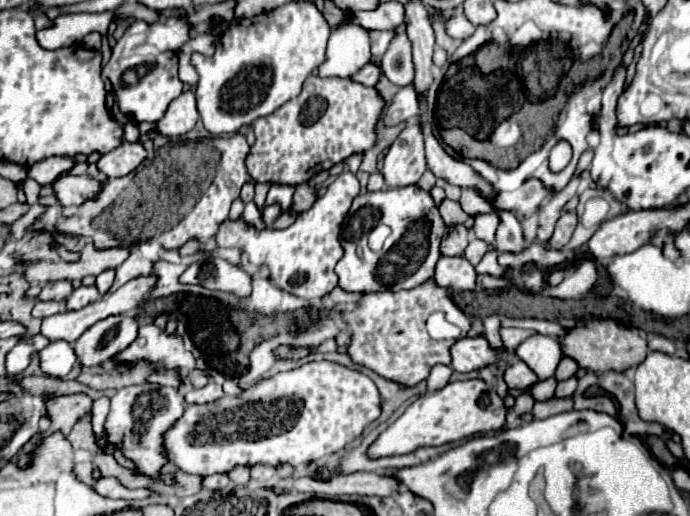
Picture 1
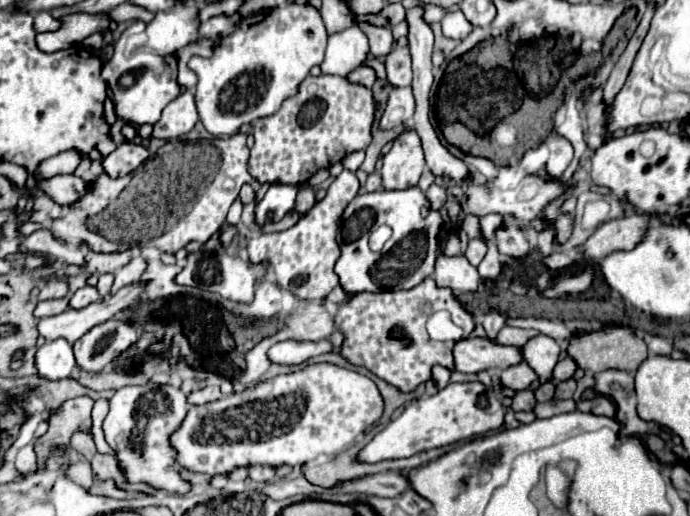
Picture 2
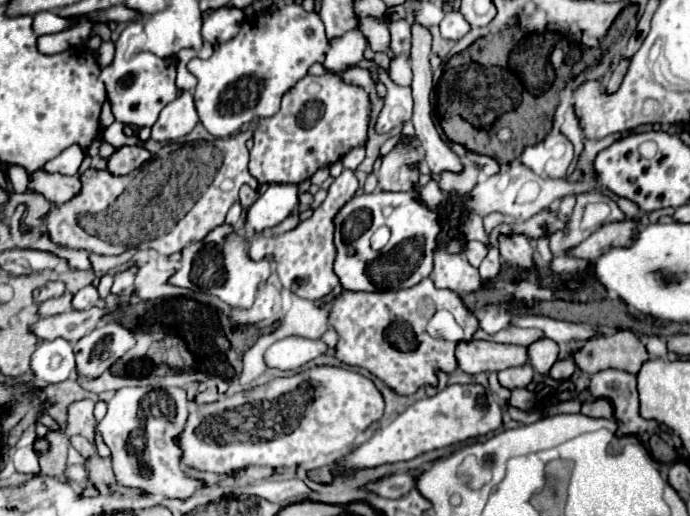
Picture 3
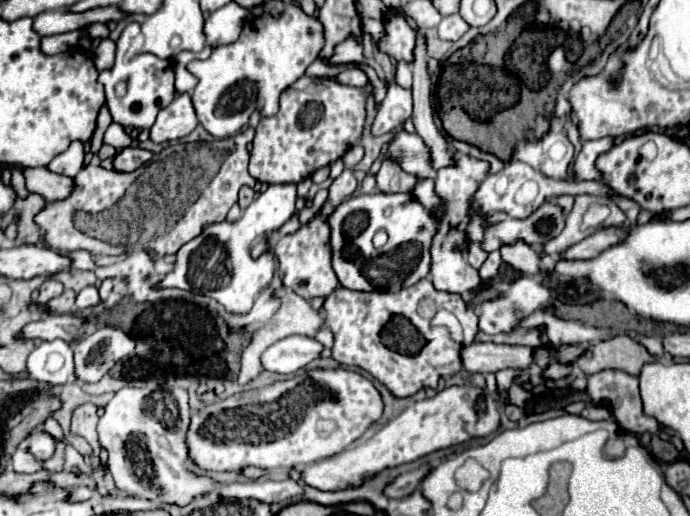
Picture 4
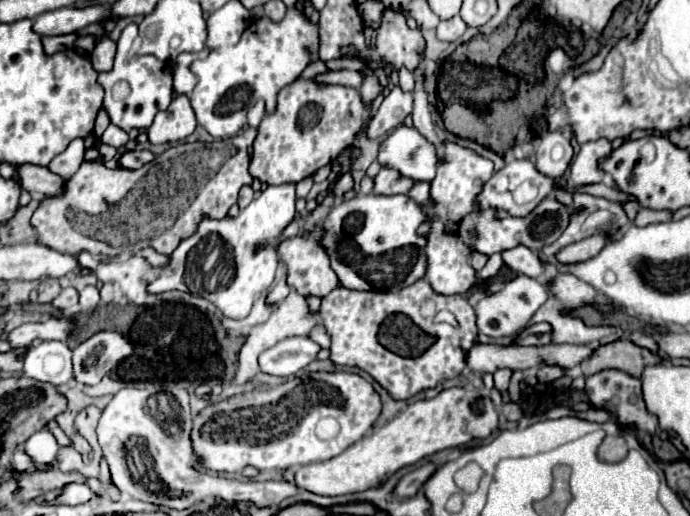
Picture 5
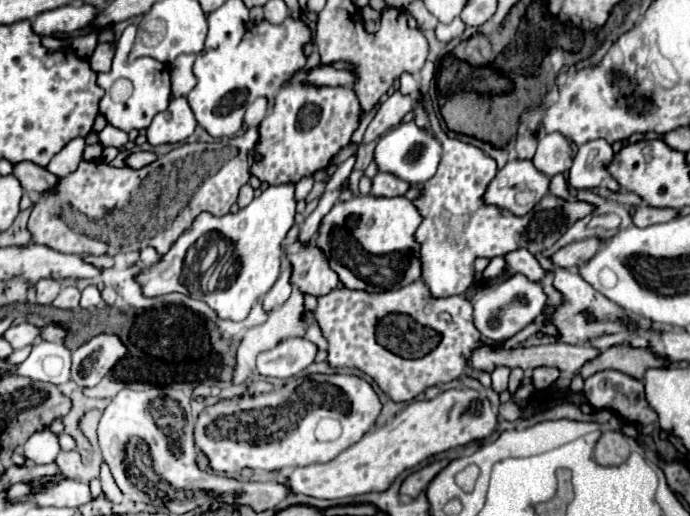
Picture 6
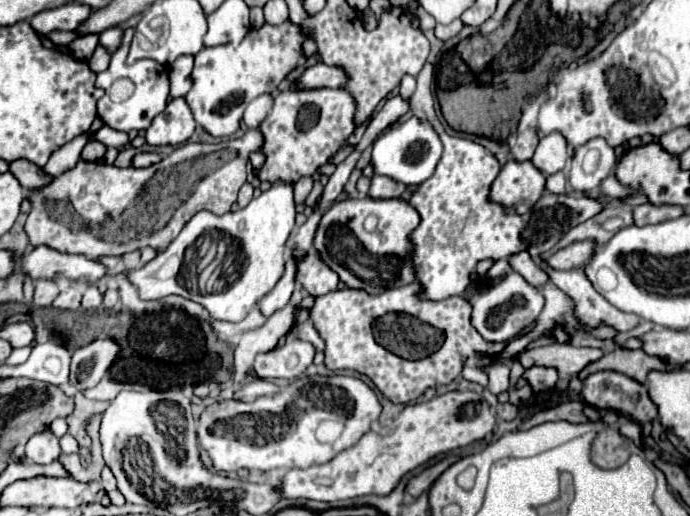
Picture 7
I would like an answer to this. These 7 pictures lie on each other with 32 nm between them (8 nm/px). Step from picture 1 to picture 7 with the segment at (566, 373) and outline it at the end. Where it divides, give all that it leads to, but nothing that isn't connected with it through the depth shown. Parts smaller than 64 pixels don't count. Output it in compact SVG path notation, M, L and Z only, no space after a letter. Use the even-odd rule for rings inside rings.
M544 366L526 368L522 376L524 376L524 380L532 386L534 392L550 390L550 388L554 388L554 384L556 384L556 380L558 380L556 368L544 368Z

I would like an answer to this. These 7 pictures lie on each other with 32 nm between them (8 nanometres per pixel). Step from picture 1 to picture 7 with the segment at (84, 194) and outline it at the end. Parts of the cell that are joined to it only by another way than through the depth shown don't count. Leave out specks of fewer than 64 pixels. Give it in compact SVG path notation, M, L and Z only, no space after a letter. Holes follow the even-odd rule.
M12 160L10 162L10 172L16 176L16 180L20 182L20 186L24 190L42 188L52 180L52 176L44 174L40 170L40 166L36 166L36 164L28 162L28 160Z

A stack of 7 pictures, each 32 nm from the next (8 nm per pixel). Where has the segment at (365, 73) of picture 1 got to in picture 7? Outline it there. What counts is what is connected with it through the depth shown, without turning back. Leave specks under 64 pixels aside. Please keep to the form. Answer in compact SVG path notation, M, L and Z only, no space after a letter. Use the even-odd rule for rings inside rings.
M316 62L306 68L292 84L298 90L316 90L316 88L340 88L346 84L346 74L340 68L326 66L324 62Z

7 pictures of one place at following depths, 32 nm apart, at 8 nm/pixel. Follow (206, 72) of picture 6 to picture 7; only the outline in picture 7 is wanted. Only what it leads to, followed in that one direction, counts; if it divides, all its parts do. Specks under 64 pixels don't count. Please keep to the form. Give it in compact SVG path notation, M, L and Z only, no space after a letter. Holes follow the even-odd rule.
M290 20L280 26L264 24L260 30L250 30L244 40L234 46L232 52L222 52L222 46L202 48L194 56L194 70L190 74L192 88L184 96L194 120L212 136L230 136L238 130L244 108L260 94L276 94L280 82L292 72L296 66L304 64L302 42L304 34L300 26Z

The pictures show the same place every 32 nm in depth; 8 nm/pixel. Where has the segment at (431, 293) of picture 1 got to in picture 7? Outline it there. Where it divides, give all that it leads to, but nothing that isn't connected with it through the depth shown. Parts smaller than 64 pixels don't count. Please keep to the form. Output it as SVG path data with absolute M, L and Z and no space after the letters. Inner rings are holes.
M416 282L408 284L408 286L400 286L400 288L392 288L386 290L382 294L368 294L364 290L352 290L352 288L344 288L335 290L323 295L323 298L314 298L314 306L310 308L310 320L314 324L314 328L318 330L320 338L326 342L326 358L324 364L328 370L356 370L364 376L368 376L374 386L394 404L408 404L412 400L416 400L420 394L424 394L426 388L436 388L440 384L450 384L454 378L460 376L462 368L464 368L464 360L470 356L480 356L484 352L498 352L502 348L502 344L490 344L486 342L480 334L476 334L476 328L470 326L470 314L472 314L472 306L468 300L464 300L462 296L450 296L446 300L440 302L432 302L432 300L420 300L416 294L420 292L420 286ZM386 312L404 312L404 314L412 314L416 318L420 318L422 322L432 324L434 328L442 330L446 334L446 342L440 346L440 350L436 350L432 356L428 356L426 360L404 360L392 352L388 352L386 348L382 348L374 336L372 336L372 322L378 316L384 316Z

